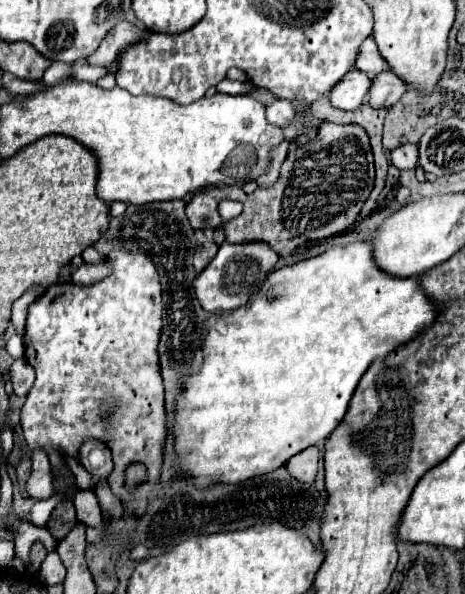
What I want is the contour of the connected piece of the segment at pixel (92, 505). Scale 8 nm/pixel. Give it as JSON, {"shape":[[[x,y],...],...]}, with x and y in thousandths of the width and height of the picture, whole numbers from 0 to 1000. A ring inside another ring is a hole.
{"shape":[[[166,825],[161,855],[166,855],[166,875],[183,879],[187,886],[213,886],[217,882],[217,875],[222,875],[217,855],[213,855],[209,838],[196,825]]]}

